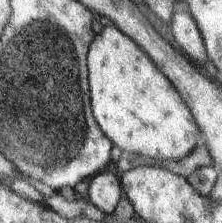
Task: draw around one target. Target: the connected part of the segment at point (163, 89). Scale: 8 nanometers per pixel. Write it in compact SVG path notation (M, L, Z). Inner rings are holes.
M115 25L103 27L90 44L86 60L93 116L117 148L158 161L181 160L192 154L202 135L189 106L131 38Z

